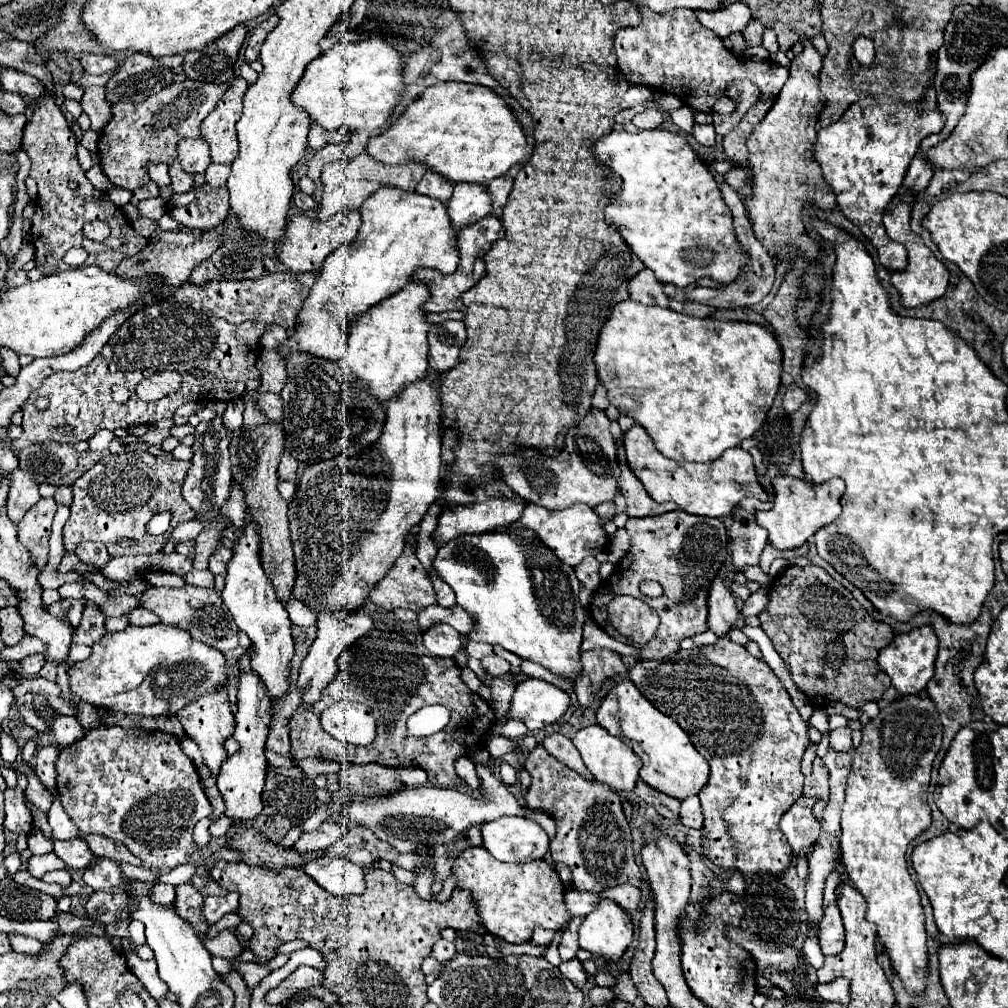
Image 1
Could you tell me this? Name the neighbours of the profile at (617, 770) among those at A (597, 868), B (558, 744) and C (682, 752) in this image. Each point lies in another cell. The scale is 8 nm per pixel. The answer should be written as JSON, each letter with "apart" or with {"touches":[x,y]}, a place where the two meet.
{"A":{"touches":[606,784]},"B":{"touches":[582,759]},"C":{"touches":[625,743]}}

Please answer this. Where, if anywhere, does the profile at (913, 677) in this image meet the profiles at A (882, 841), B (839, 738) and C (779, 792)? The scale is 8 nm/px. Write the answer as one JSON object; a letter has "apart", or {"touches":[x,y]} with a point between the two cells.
{"A":{"touches":[910,695]},"B":"apart","C":"apart"}

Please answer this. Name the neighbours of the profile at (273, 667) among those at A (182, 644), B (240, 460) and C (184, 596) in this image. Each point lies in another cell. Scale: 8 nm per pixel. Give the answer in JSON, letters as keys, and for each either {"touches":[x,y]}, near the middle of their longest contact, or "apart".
{"A":"apart","B":{"touches":[261,564]},"C":{"touches":[229,612]}}

